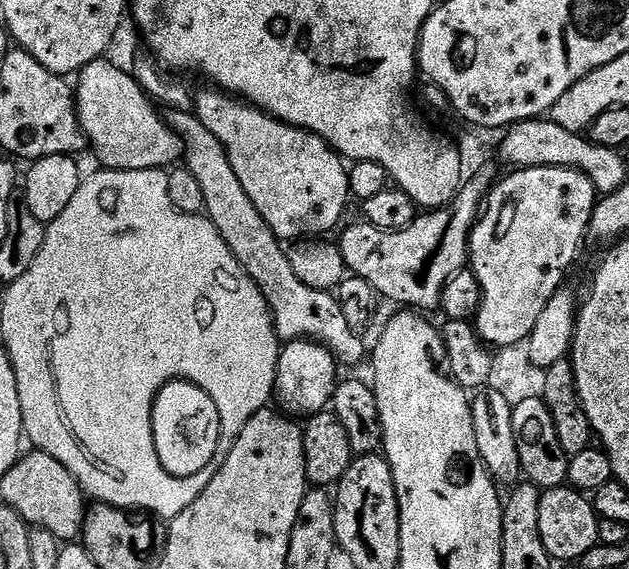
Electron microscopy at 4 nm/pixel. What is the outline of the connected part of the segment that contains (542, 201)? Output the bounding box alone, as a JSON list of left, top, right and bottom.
[469,167,597,347]

